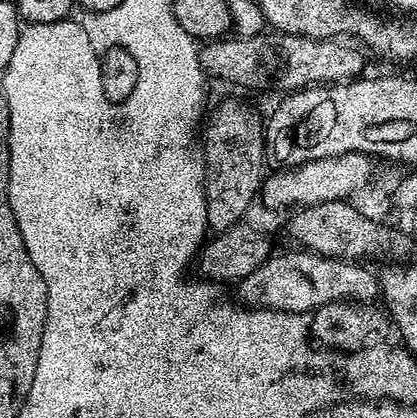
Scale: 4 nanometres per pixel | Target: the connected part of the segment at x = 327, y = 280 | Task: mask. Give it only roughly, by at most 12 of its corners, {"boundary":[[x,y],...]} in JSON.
{"boundary":[[307,251],[269,256],[238,282],[239,304],[308,315],[372,303],[360,263]]}

